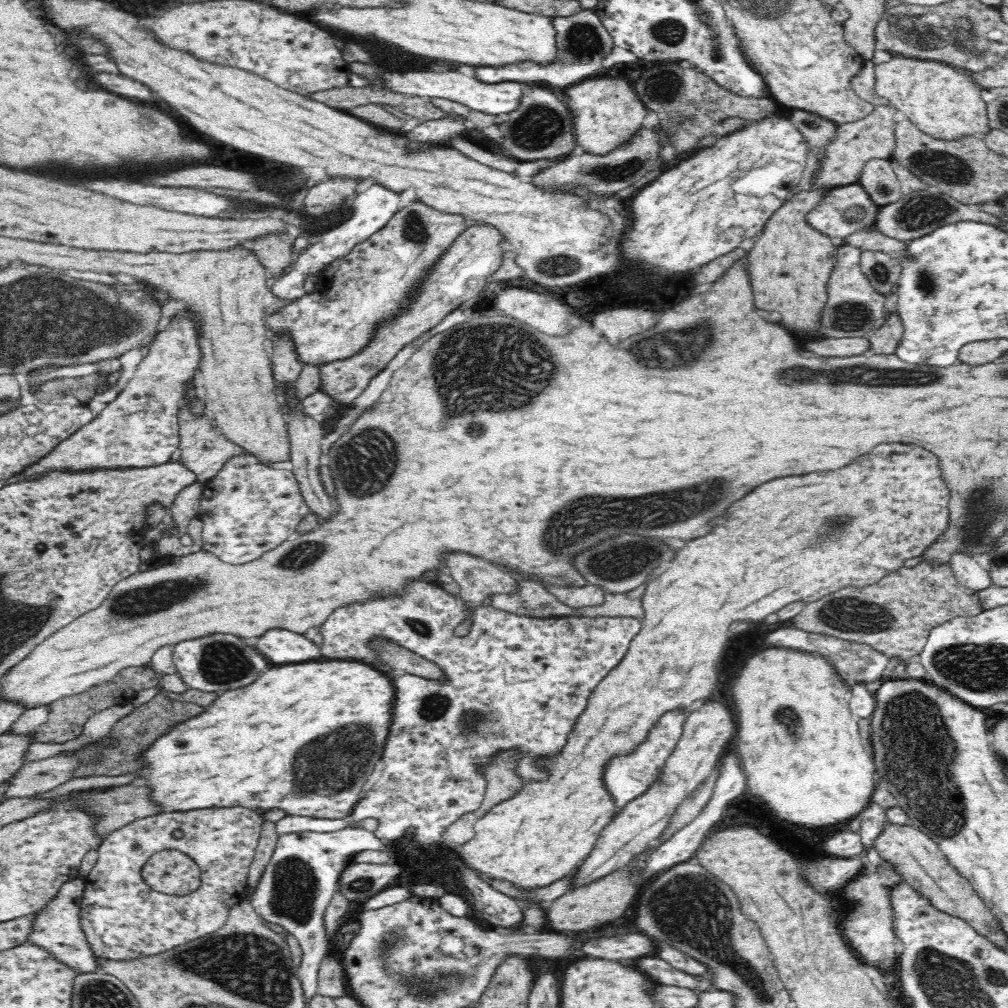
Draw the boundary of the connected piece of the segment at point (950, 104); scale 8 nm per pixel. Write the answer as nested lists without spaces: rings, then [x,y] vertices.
[[[893,55],[892,60],[875,65],[876,93],[902,111],[918,130],[932,138],[960,142],[966,137],[988,136],[990,129],[981,88],[970,72],[946,63]]]

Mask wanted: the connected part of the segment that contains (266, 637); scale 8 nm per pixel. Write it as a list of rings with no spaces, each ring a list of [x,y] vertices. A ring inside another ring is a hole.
[[[268,630],[254,646],[259,653],[277,665],[310,662],[323,658],[320,647],[304,635],[288,632],[288,630]]]

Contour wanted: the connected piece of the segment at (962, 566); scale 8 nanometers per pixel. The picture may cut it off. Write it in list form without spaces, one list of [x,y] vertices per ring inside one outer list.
[[[954,554],[950,559],[952,571],[958,581],[974,592],[986,591],[994,586],[988,569],[982,568],[978,562],[966,554]]]

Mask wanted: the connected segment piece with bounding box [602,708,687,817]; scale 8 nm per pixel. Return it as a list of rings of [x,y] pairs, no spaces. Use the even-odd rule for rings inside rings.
[[[674,708],[662,714],[654,722],[654,726],[650,728],[642,744],[638,744],[630,754],[616,754],[606,762],[604,772],[602,772],[602,781],[604,781],[606,791],[612,795],[615,806],[614,817],[618,816],[630,801],[641,797],[658,780],[658,777],[661,777],[663,766],[681,739],[687,717],[684,709]]]

